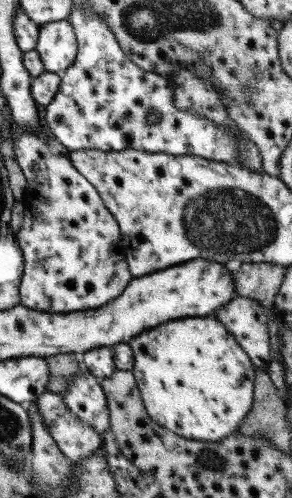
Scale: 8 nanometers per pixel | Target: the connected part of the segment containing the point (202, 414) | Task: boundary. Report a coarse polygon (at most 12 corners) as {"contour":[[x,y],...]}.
{"contour":[[213,316],[129,342],[147,416],[217,442],[255,367]]}

